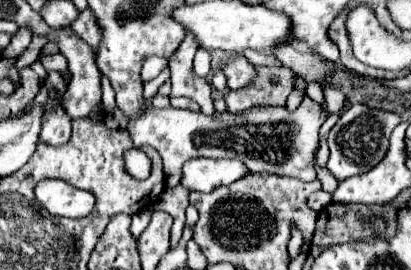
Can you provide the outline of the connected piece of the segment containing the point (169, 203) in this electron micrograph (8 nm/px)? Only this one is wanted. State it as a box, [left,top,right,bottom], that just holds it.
[155,186,187,248]

